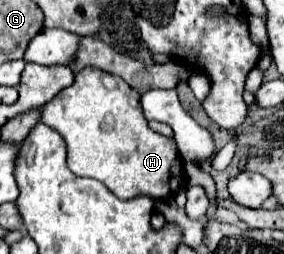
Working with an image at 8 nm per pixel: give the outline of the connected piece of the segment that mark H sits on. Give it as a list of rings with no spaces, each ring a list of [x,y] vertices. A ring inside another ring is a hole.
[[[85,68],[75,74],[75,82],[61,90],[51,102],[43,106],[41,122],[57,130],[67,142],[67,164],[77,176],[87,176],[103,182],[117,198],[129,200],[139,194],[149,198],[173,198],[185,186],[185,174],[179,160],[177,146],[171,138],[153,132],[147,126],[139,106],[139,92],[135,92],[119,76],[107,74],[97,68]]]

